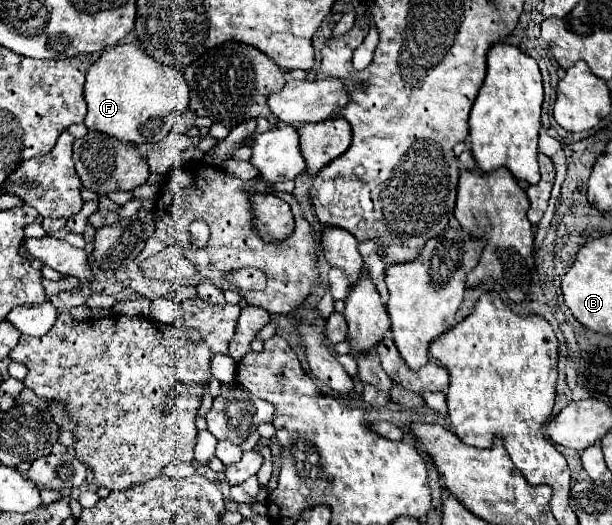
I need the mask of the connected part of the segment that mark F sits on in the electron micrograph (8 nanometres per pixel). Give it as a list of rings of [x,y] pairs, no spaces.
[[[136,43],[108,47],[86,71],[84,101],[88,113],[84,125],[90,131],[112,135],[124,143],[148,145],[162,141],[182,111],[188,109],[190,89],[176,67],[148,57]]]

